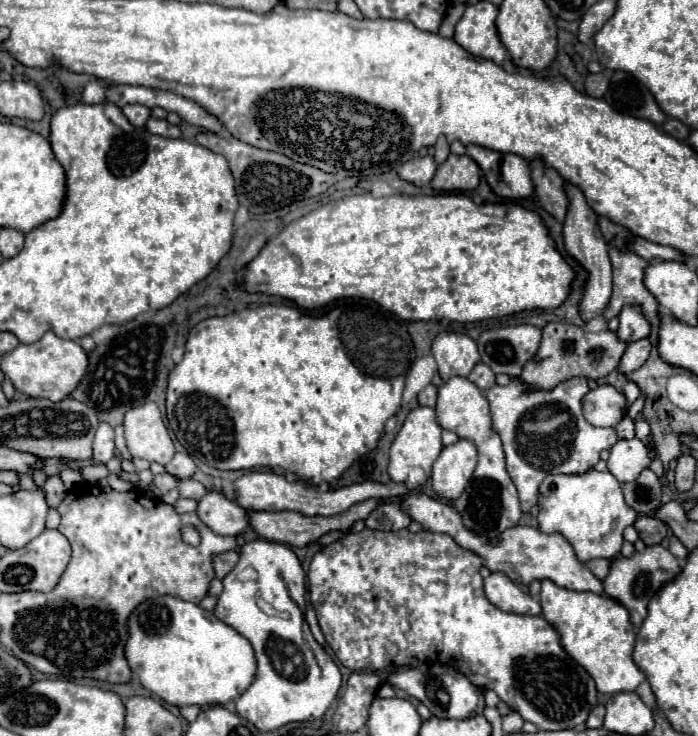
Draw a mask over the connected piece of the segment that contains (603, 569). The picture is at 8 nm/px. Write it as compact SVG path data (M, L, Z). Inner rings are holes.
M592 560L592 562L586 562L586 566L592 570L592 574L598 580L604 580L608 576L608 570L610 570L610 562L608 560Z

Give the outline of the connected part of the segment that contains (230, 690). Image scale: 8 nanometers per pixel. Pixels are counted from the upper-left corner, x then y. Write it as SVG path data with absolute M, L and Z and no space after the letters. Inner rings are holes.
M174 596L146 600L130 614L128 630L126 658L132 672L146 690L172 706L224 706L256 678L252 644L198 604Z

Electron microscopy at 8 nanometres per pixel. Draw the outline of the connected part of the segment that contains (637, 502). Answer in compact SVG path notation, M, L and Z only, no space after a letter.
M646 468L634 480L624 484L624 498L638 514L650 514L660 506L660 480L658 476Z

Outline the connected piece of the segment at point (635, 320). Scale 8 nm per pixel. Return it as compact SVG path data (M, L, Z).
M628 304L620 312L620 326L618 326L618 338L624 342L634 342L640 338L646 338L650 334L650 322L646 320L640 306Z

